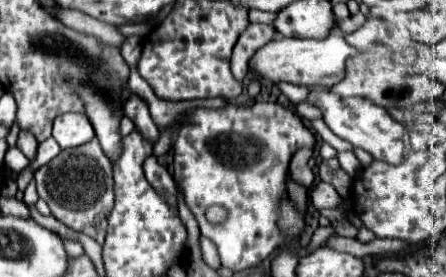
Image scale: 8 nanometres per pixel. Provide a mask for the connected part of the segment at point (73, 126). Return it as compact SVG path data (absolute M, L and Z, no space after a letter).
M61 114L53 122L53 138L61 148L75 148L95 138L95 130L85 114Z

